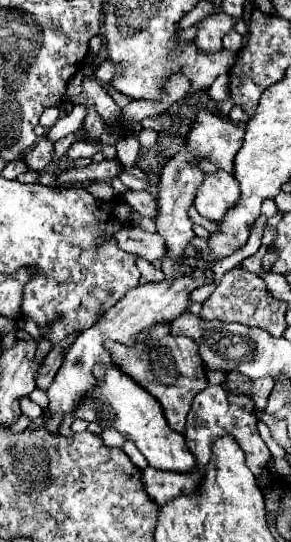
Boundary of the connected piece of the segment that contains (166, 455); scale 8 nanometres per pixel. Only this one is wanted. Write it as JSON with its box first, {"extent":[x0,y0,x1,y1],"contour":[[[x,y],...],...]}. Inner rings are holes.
{"extent":[76,367,198,473],"contour":[[[96,367],[94,371],[98,379],[98,387],[88,393],[88,399],[80,405],[80,411],[76,411],[78,419],[84,419],[88,423],[96,421],[102,427],[114,427],[118,429],[128,441],[132,441],[140,453],[146,457],[150,467],[162,469],[162,471],[174,471],[174,473],[192,473],[196,471],[198,463],[192,451],[186,447],[186,439],[182,433],[176,433],[168,427],[164,419],[164,411],[156,397],[148,395],[144,387],[140,387],[136,381],[132,381],[128,375],[124,375],[118,367]]]}

